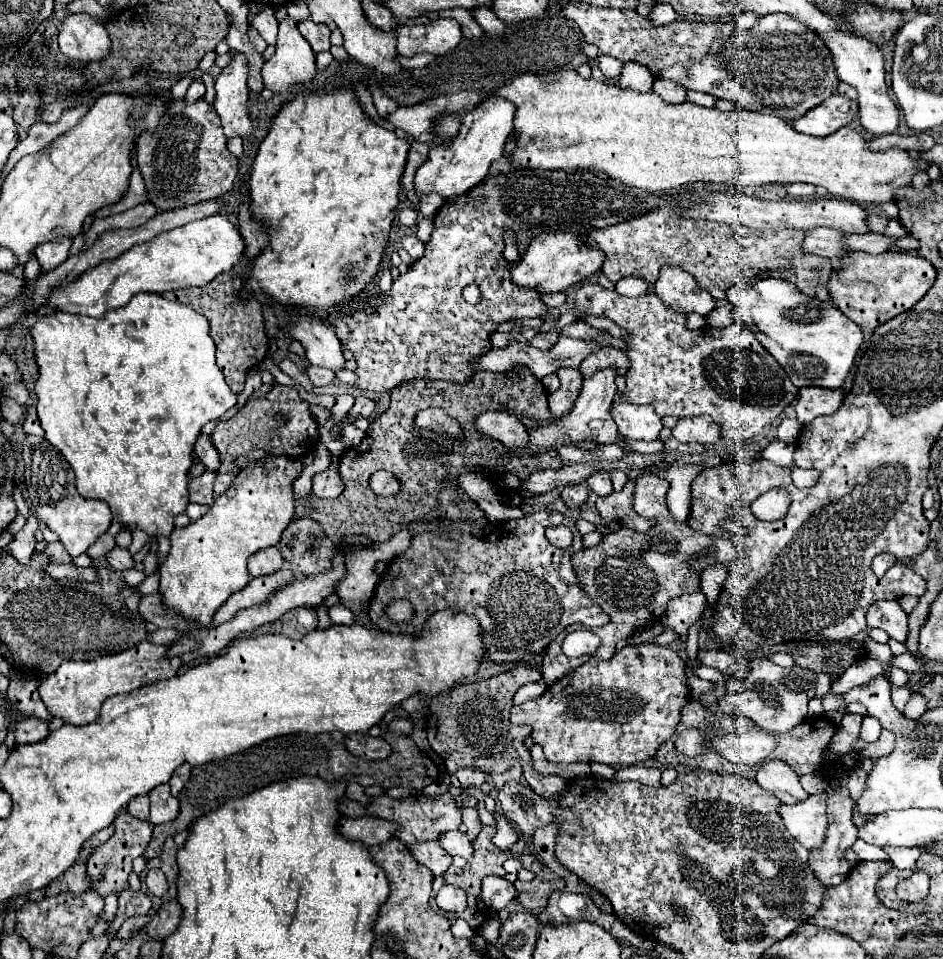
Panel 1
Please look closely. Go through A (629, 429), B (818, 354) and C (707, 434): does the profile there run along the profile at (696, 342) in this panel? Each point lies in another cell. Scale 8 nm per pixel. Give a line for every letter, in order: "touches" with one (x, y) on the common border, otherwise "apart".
A: touches (641, 404)
B: touches (768, 351)
C: touches (704, 414)

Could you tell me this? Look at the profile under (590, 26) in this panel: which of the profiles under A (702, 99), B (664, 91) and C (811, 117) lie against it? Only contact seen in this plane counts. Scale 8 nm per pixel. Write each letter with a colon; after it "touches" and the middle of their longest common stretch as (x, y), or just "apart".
A: touches (704, 92)
B: touches (675, 82)
C: touches (812, 105)

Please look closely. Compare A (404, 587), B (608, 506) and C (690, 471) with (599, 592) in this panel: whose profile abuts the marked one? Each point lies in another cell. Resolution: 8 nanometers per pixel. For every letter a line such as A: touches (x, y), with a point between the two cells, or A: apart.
A: touches (587, 592)
B: touches (636, 512)
C: touches (666, 497)

